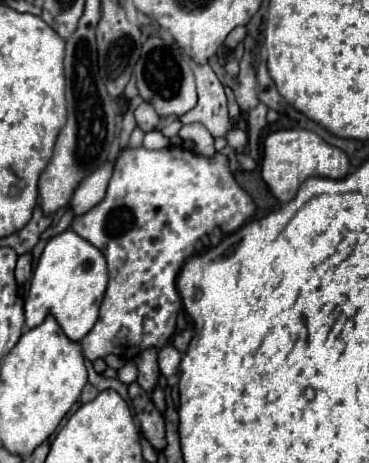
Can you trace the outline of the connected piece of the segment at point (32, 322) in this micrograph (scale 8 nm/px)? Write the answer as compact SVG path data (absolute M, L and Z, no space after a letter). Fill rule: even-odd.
M65 230L65 232L53 236L47 242L41 258L37 260L37 266L35 266L35 272L33 272L33 278L31 278L31 288L29 288L29 294L25 296L25 326L35 328L47 316L53 316L71 342L81 342L97 322L99 304L103 300L105 288L107 288L105 256L93 244L89 244L81 236L77 236L73 230Z

